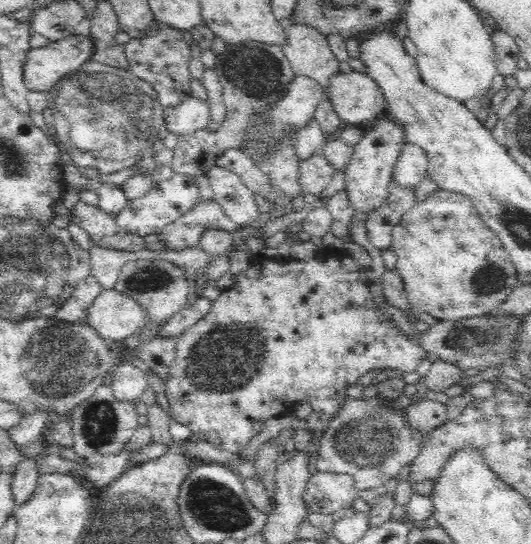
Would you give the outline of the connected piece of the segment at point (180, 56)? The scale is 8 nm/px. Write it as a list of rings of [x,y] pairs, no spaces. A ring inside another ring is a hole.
[[[157,21],[158,30],[149,38],[138,43],[131,40],[124,46],[129,61],[129,67],[134,75],[141,81],[147,82],[149,90],[159,100],[161,105],[177,106],[191,95],[190,72],[188,71],[190,56],[190,44],[184,39],[182,29],[178,29],[165,21]]]

